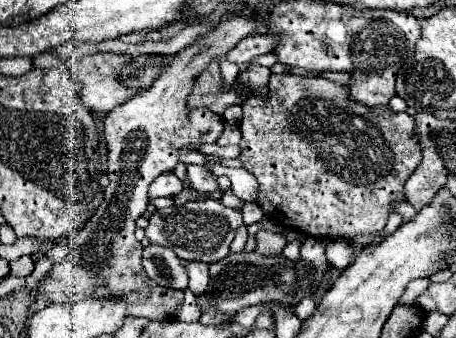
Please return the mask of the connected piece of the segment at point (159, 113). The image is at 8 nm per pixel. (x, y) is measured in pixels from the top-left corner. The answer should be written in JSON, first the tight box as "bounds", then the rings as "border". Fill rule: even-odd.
{"bounds":[41,16,257,322],"border":[[[233,16],[233,18],[221,20],[213,30],[209,30],[207,34],[201,34],[193,44],[189,44],[185,50],[175,54],[173,64],[155,78],[153,86],[145,94],[129,100],[127,104],[107,114],[105,142],[107,142],[109,186],[105,188],[105,200],[97,208],[97,212],[91,216],[91,220],[81,230],[77,230],[75,234],[67,238],[71,244],[71,252],[67,254],[63,262],[53,264],[53,268],[49,270],[49,280],[43,284],[41,300],[45,300],[47,304],[57,304],[57,302],[79,302],[91,296],[111,296],[111,298],[125,300],[127,314],[131,316],[143,316],[149,320],[163,320],[163,322],[177,318],[183,304],[183,292],[157,286],[151,278],[147,278],[141,264],[143,248],[141,248],[141,242],[135,238],[135,220],[145,214],[145,206],[149,204],[149,196],[147,196],[149,184],[157,176],[171,172],[177,166],[179,148],[199,144],[199,142],[217,142],[217,138],[223,134],[223,118],[207,108],[187,108],[187,96],[191,94],[195,76],[199,76],[199,72],[203,72],[203,68],[207,68],[211,60],[223,58],[231,48],[235,48],[235,44],[241,38],[251,36],[255,28],[257,28],[255,22],[245,16]]]}

